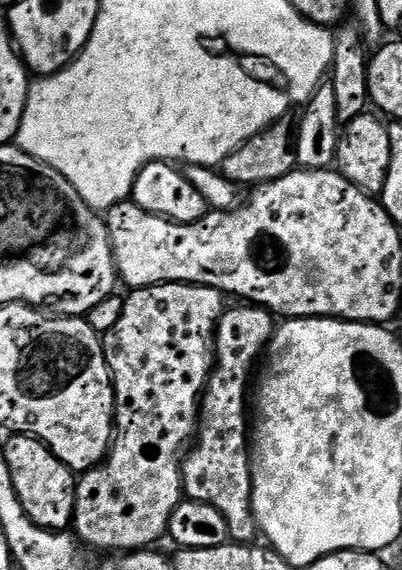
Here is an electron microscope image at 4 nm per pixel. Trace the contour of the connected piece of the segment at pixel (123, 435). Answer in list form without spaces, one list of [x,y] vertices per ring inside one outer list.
[[[162,283],[158,287],[142,287],[131,292],[132,296],[124,299],[122,317],[114,325],[114,329],[103,332],[102,342],[104,356],[108,362],[108,372],[112,375],[112,387],[116,390],[116,414],[114,416],[115,435],[108,454],[99,467],[91,471],[83,472],[79,476],[76,485],[76,512],[72,518],[74,534],[81,544],[89,543],[92,547],[104,551],[100,553],[131,553],[141,549],[151,548],[161,538],[165,538],[168,522],[174,513],[174,509],[182,502],[184,495],[184,472],[182,470],[182,456],[186,448],[193,442],[198,431],[198,420],[202,410],[202,396],[204,388],[208,386],[208,376],[212,374],[214,366],[214,343],[213,336],[216,327],[220,324],[220,318],[226,310],[226,296],[224,292],[213,287],[203,287],[197,283]]]

